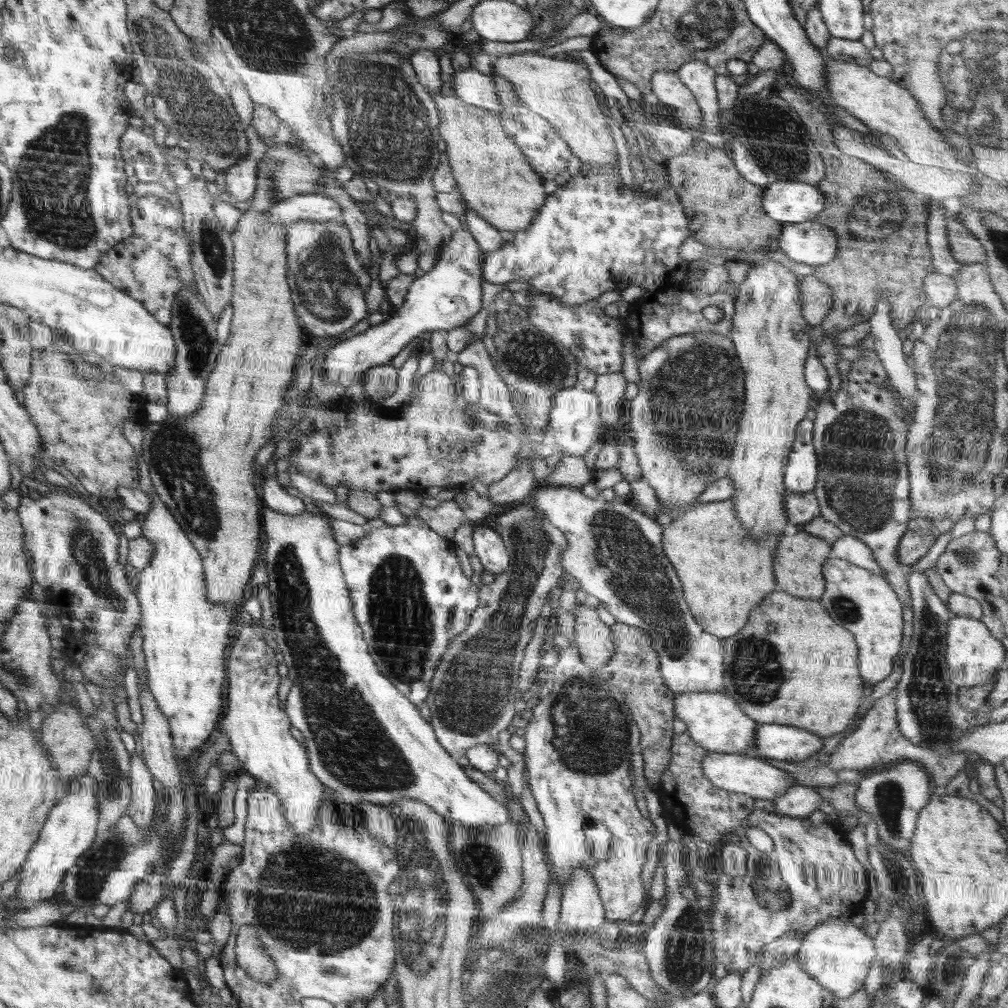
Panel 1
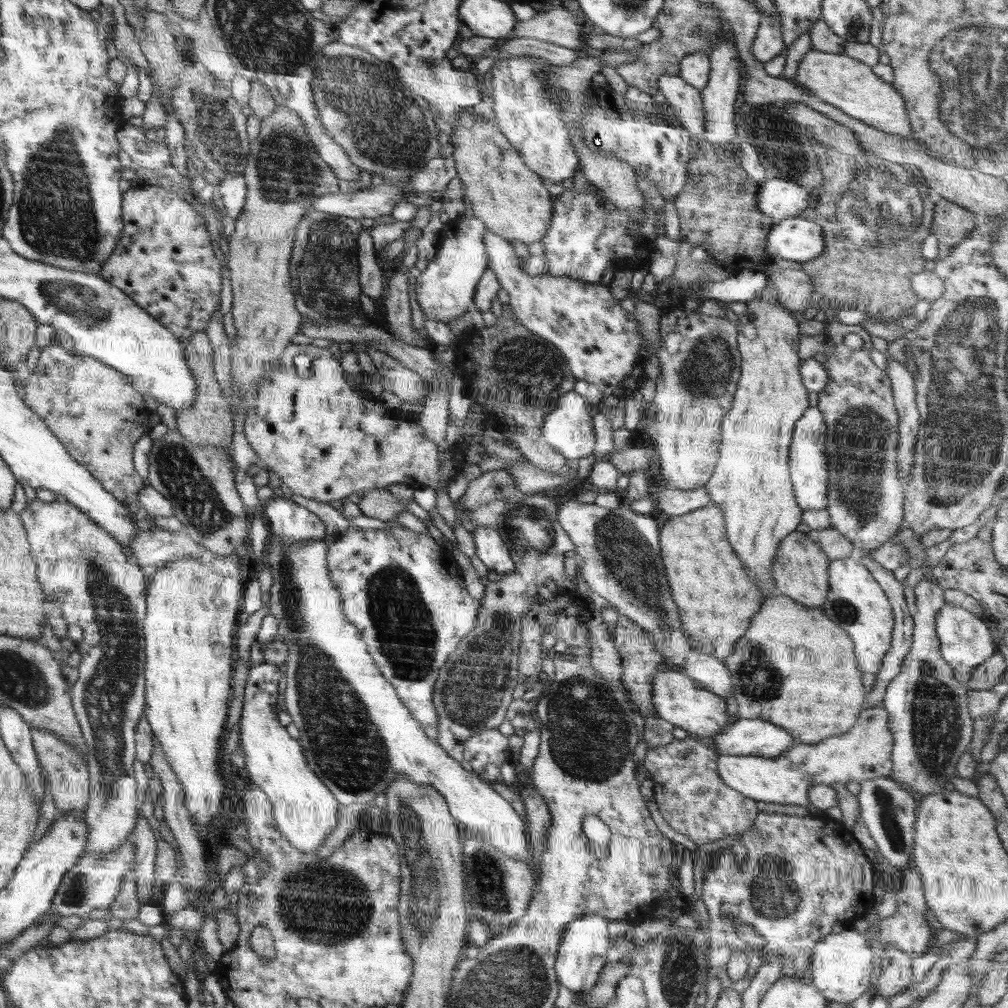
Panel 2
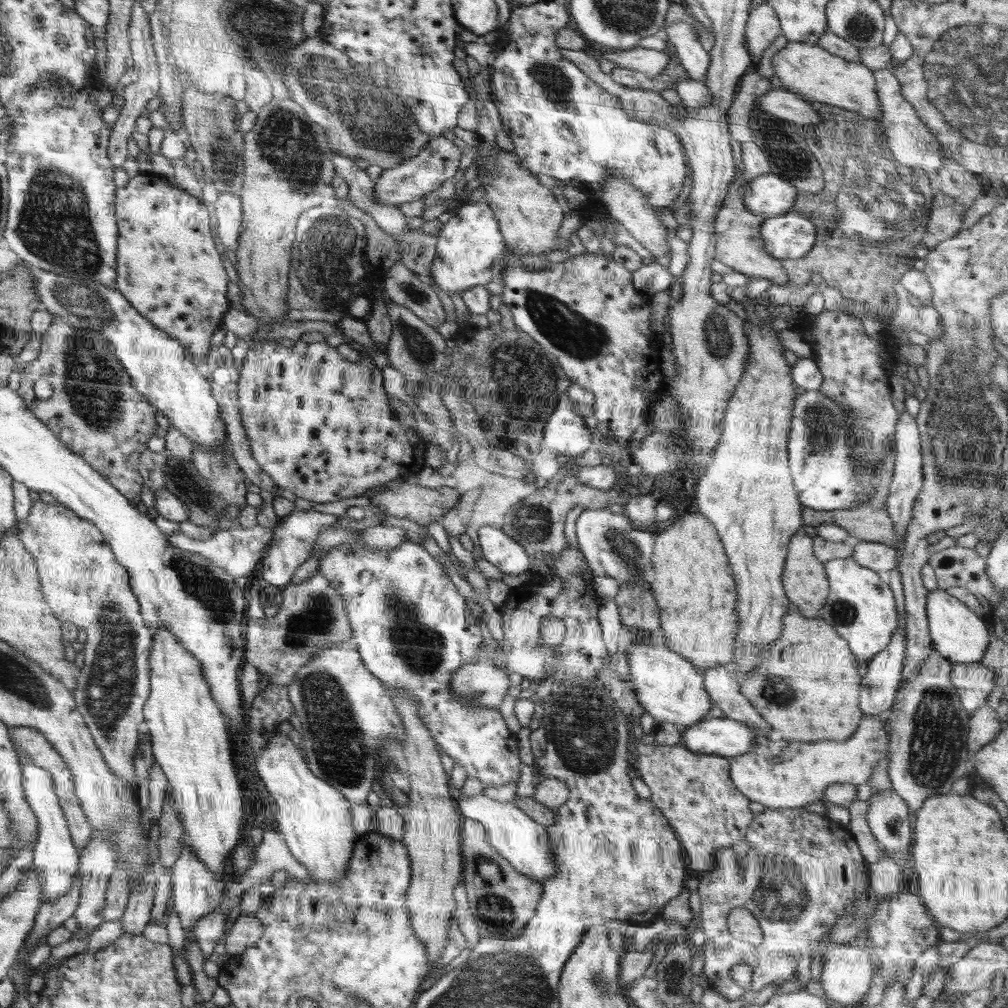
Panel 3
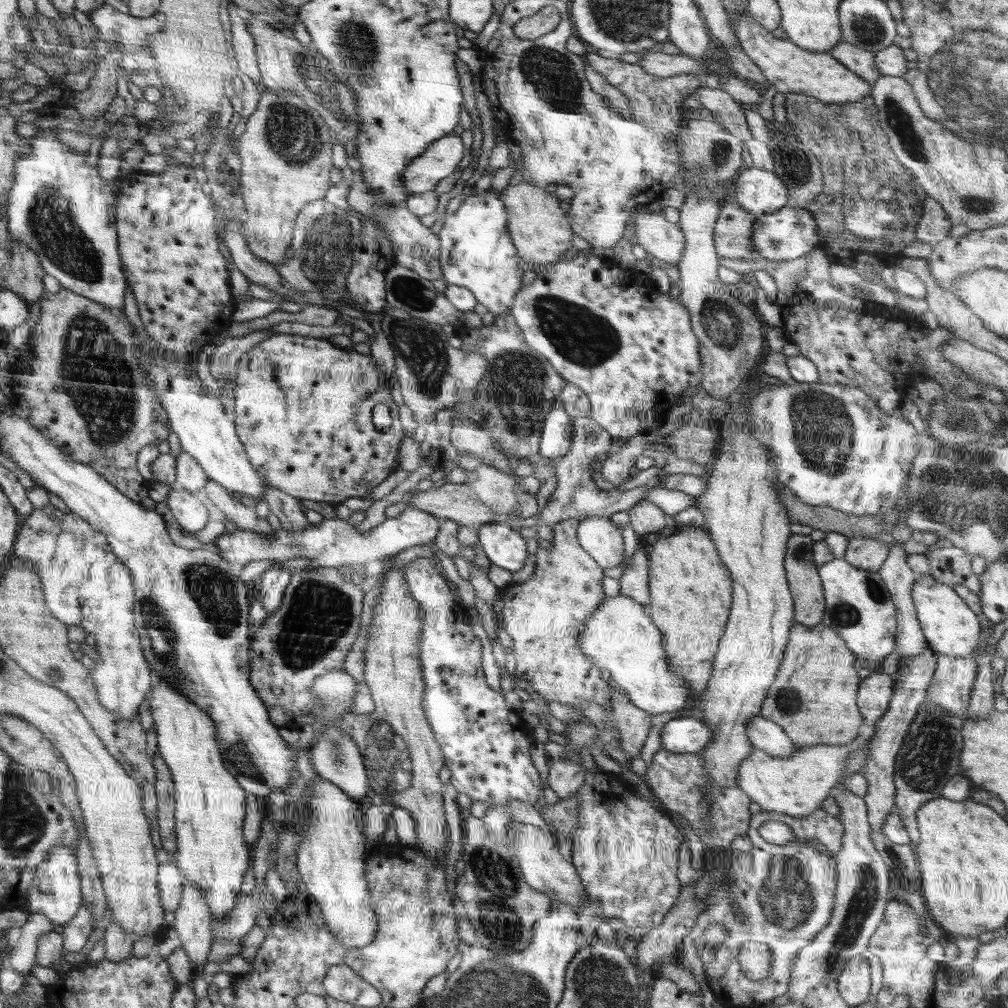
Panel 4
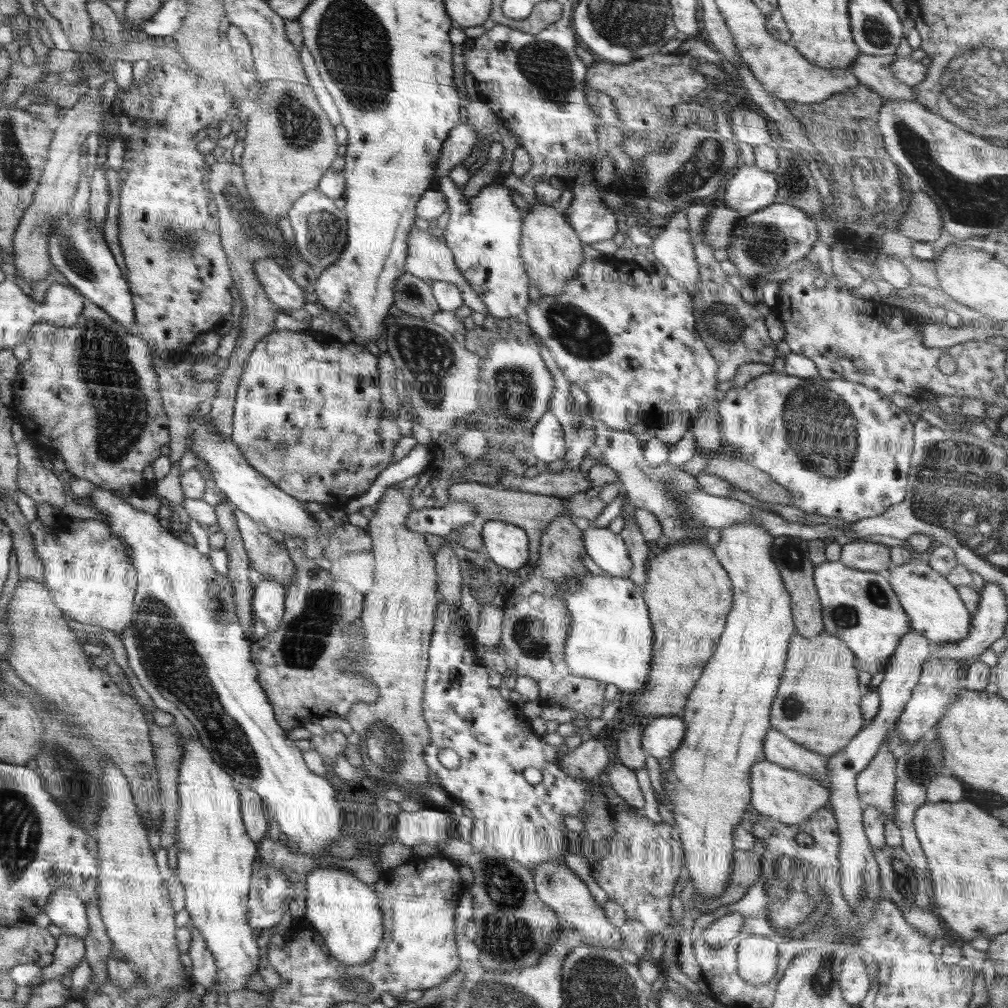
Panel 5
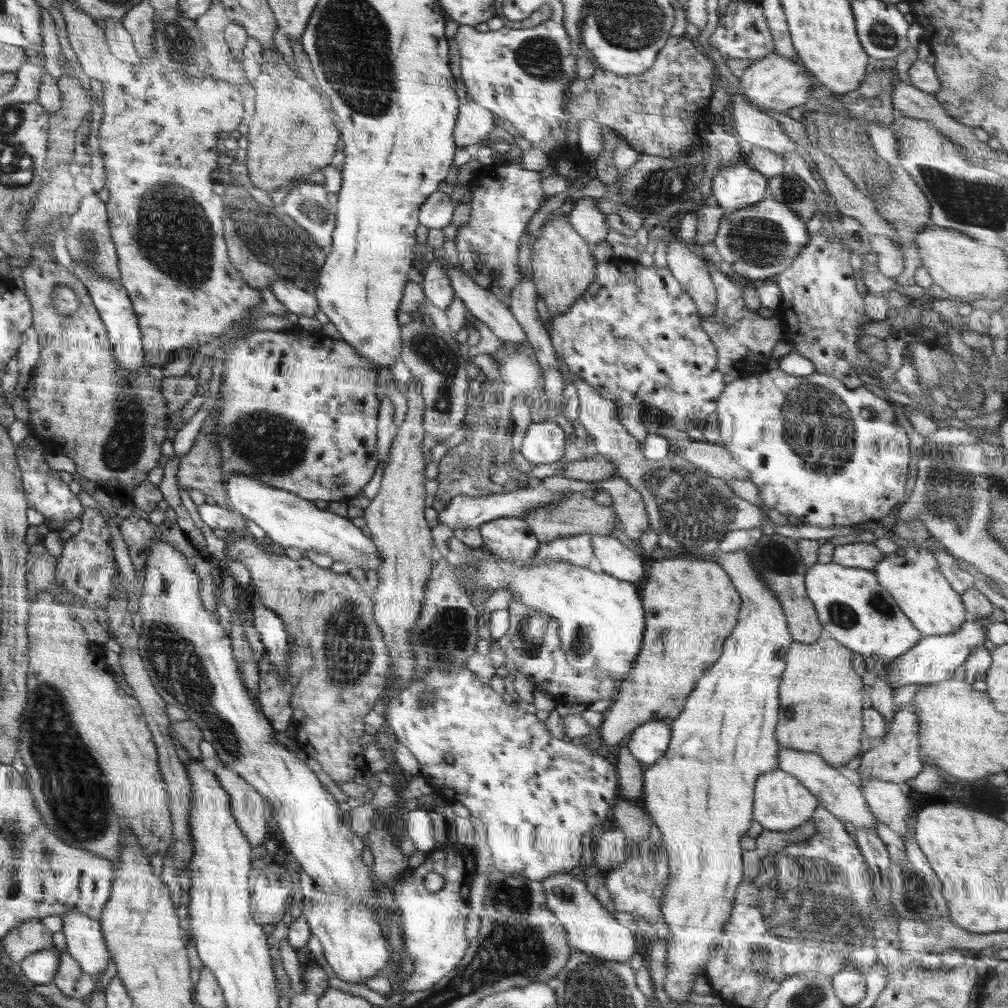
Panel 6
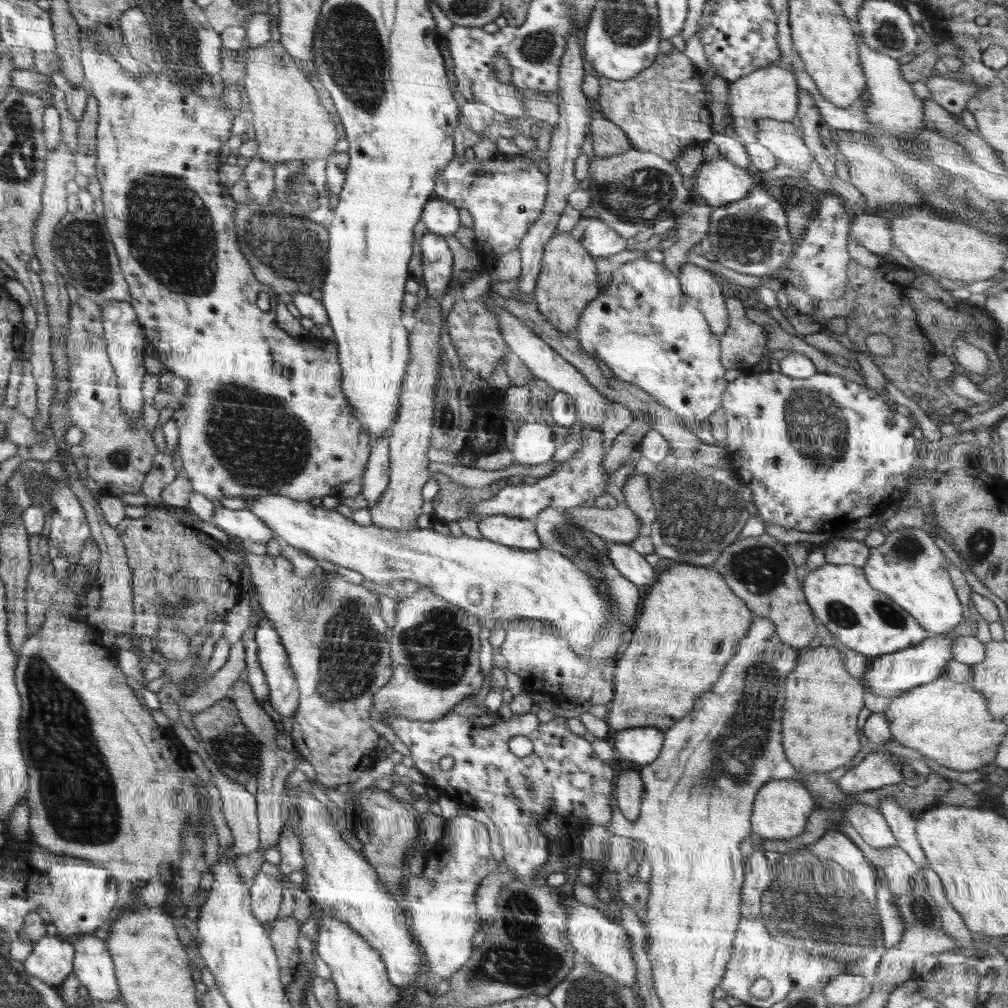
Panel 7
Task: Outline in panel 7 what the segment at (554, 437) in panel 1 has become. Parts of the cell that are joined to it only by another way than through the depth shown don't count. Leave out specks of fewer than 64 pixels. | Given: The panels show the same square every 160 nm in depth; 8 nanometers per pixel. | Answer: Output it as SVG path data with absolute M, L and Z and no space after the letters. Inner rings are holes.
M532 419L517 428L510 451L516 464L542 464L551 460L556 452L552 427L544 421Z

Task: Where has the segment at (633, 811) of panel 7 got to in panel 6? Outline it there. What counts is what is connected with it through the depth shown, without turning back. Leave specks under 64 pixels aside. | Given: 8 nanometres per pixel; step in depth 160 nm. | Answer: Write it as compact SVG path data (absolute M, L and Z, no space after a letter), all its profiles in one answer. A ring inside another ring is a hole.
M623 746L618 754L617 779L619 781L618 798L632 801L643 794L644 765Z

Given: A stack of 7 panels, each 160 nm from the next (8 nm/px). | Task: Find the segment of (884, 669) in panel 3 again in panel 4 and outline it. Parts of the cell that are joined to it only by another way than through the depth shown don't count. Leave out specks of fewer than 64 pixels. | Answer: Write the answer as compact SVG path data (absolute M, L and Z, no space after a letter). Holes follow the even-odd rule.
M879 667L874 670L868 677L861 680L858 689L858 708L862 715L862 724L858 735L863 735L866 740L873 737L875 733L875 724L879 718L888 710L891 696L893 695L893 680L889 674L879 671Z

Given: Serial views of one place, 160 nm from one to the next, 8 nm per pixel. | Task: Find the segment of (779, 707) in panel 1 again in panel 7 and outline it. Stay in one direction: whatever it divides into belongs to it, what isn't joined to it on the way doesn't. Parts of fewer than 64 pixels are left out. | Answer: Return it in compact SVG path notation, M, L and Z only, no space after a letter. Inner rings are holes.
M820 645L814 648L807 648L800 651L799 660L794 667L794 670L790 671L790 676L786 678L786 704L784 704L784 716L782 716L782 744L784 744L784 750L786 750L786 756L788 760L794 764L796 771L803 773L814 772L816 774L824 772L829 775L837 775L844 769L848 768L851 760L854 758L855 754L860 750L860 740L858 740L858 714L860 710L864 708L864 694L866 687L862 684L862 680L852 676L845 667L844 655L836 647L827 647L826 645Z

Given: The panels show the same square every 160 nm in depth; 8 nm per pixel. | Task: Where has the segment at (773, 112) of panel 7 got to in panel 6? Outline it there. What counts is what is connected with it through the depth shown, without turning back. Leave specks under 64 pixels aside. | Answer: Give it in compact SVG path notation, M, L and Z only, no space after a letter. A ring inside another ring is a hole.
M776 52L768 54L764 59L756 60L743 71L740 79L740 88L746 94L748 102L762 110L786 112L789 108L800 106L810 100L812 89L812 74L806 72L802 64L794 64L786 56L778 56Z

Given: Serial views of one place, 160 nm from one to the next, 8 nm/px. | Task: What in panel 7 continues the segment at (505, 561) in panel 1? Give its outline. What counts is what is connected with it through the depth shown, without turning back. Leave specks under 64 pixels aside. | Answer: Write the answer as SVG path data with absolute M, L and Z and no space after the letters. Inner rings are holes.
M493 515L478 522L480 535L487 540L520 550L534 551L541 547L534 522L509 515Z

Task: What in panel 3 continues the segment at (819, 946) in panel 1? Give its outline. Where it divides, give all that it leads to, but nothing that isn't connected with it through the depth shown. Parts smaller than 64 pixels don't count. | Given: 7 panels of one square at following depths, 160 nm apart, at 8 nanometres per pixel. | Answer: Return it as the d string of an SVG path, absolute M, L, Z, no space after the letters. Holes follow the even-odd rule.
M856 942L835 944L830 947L829 951L825 952L824 970L822 970L822 976L820 976L819 980L826 997L842 1006L860 1004L864 996L869 992L873 978L871 957L869 953L857 946Z

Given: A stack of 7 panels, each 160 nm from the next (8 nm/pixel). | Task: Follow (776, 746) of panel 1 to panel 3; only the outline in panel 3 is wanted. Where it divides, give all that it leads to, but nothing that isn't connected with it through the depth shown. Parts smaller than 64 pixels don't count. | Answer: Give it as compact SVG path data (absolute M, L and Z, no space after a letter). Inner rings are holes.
M720 717L684 727L680 744L695 753L729 758L752 750L757 745L757 736L743 722Z

